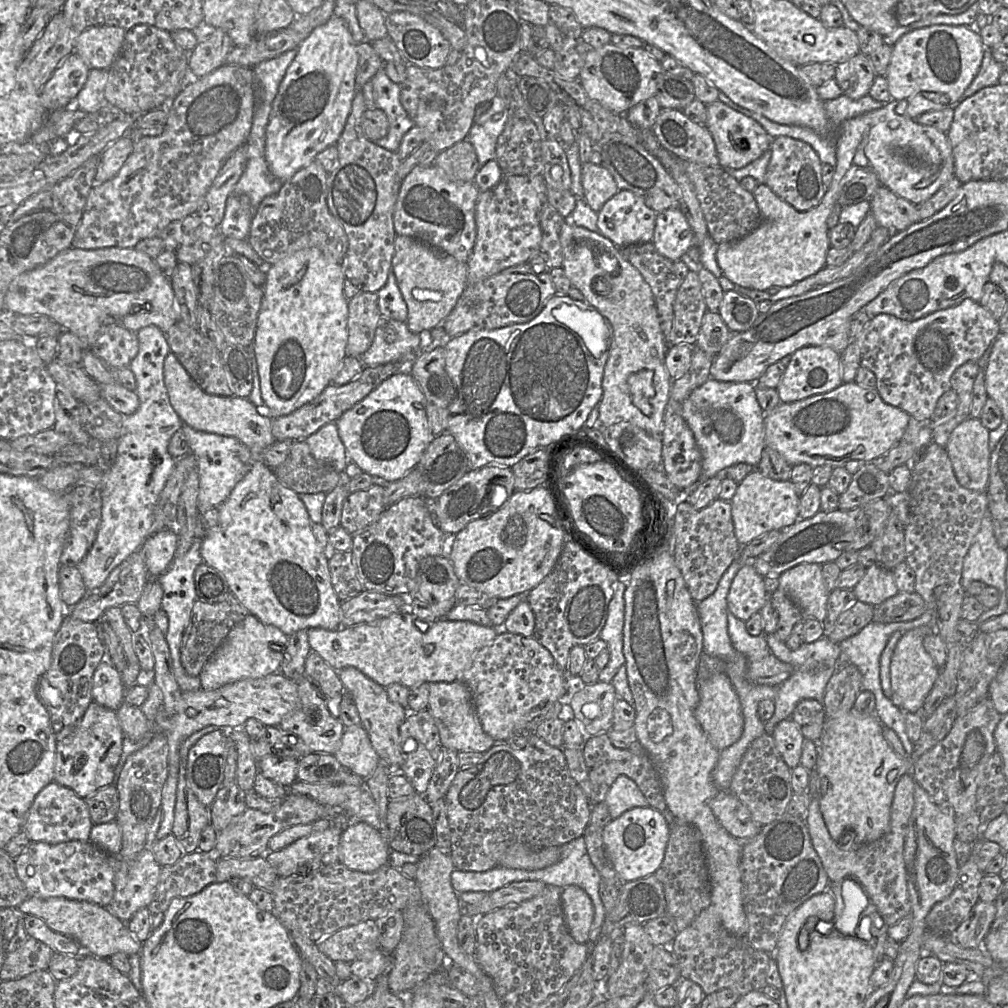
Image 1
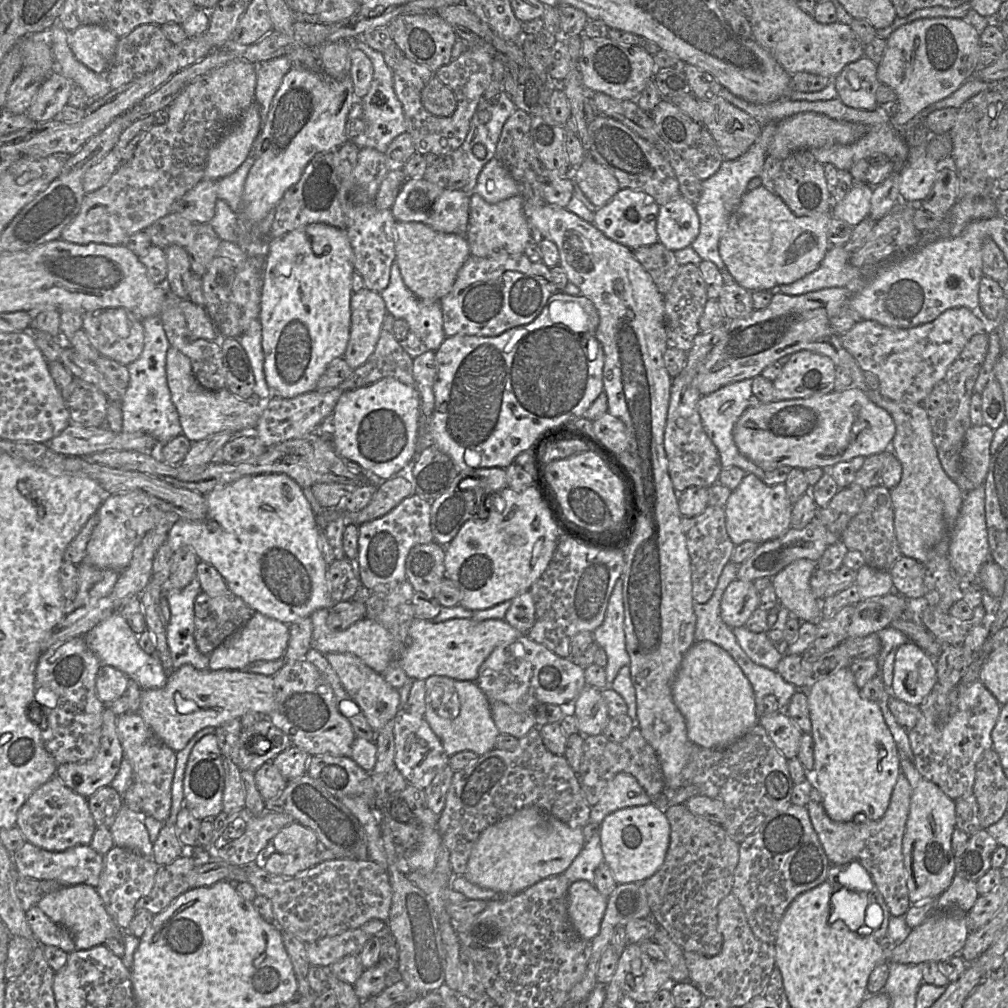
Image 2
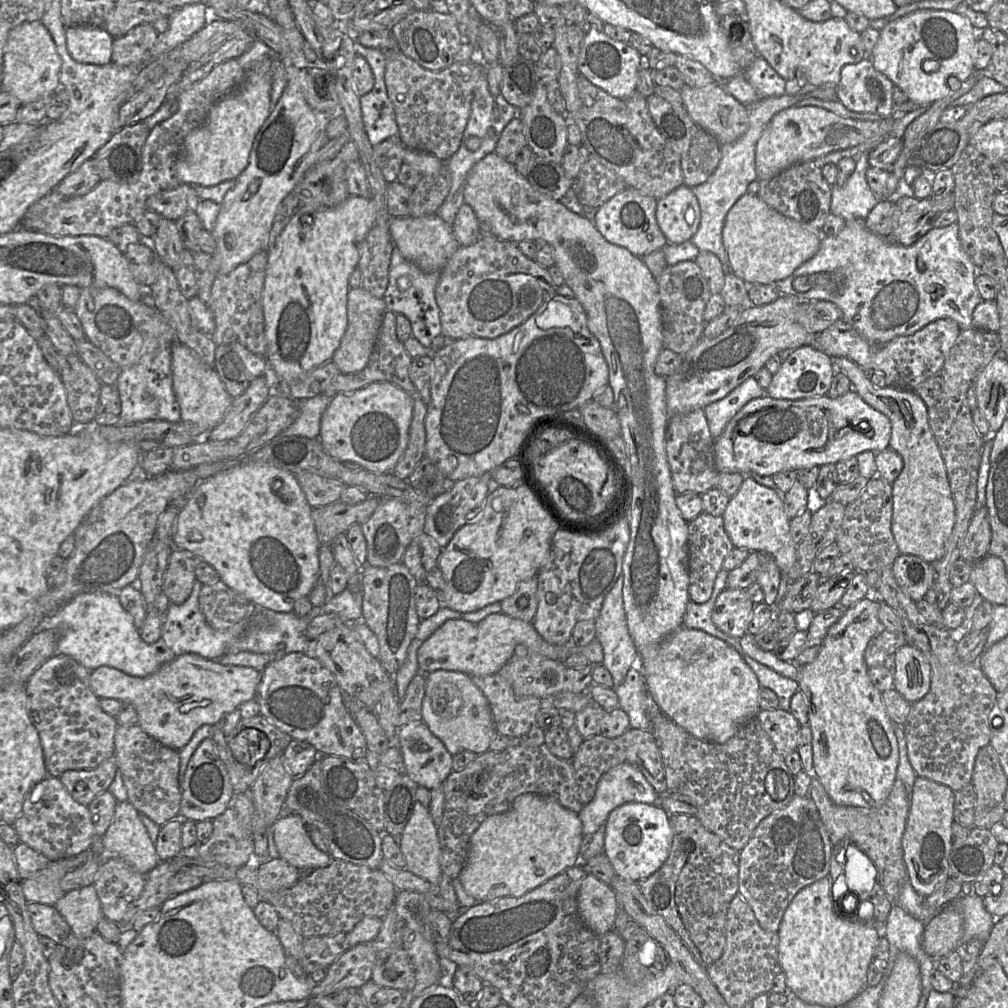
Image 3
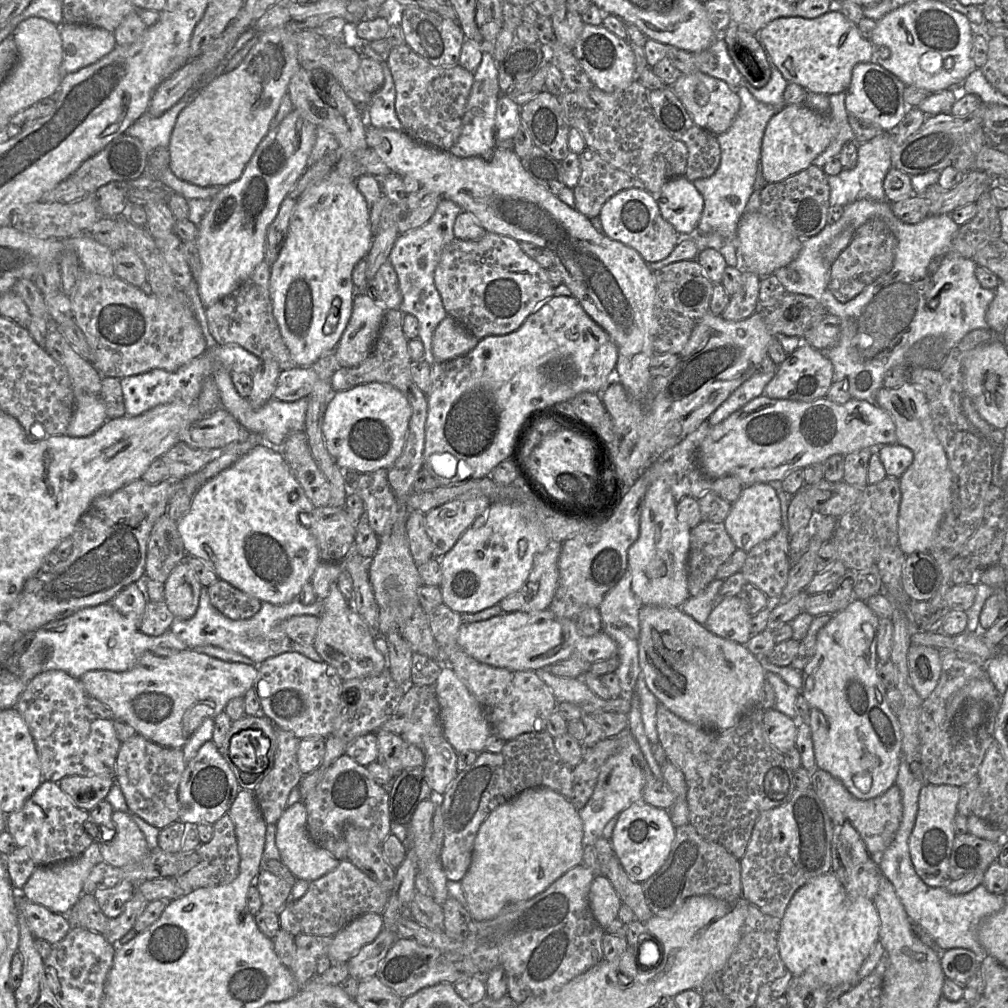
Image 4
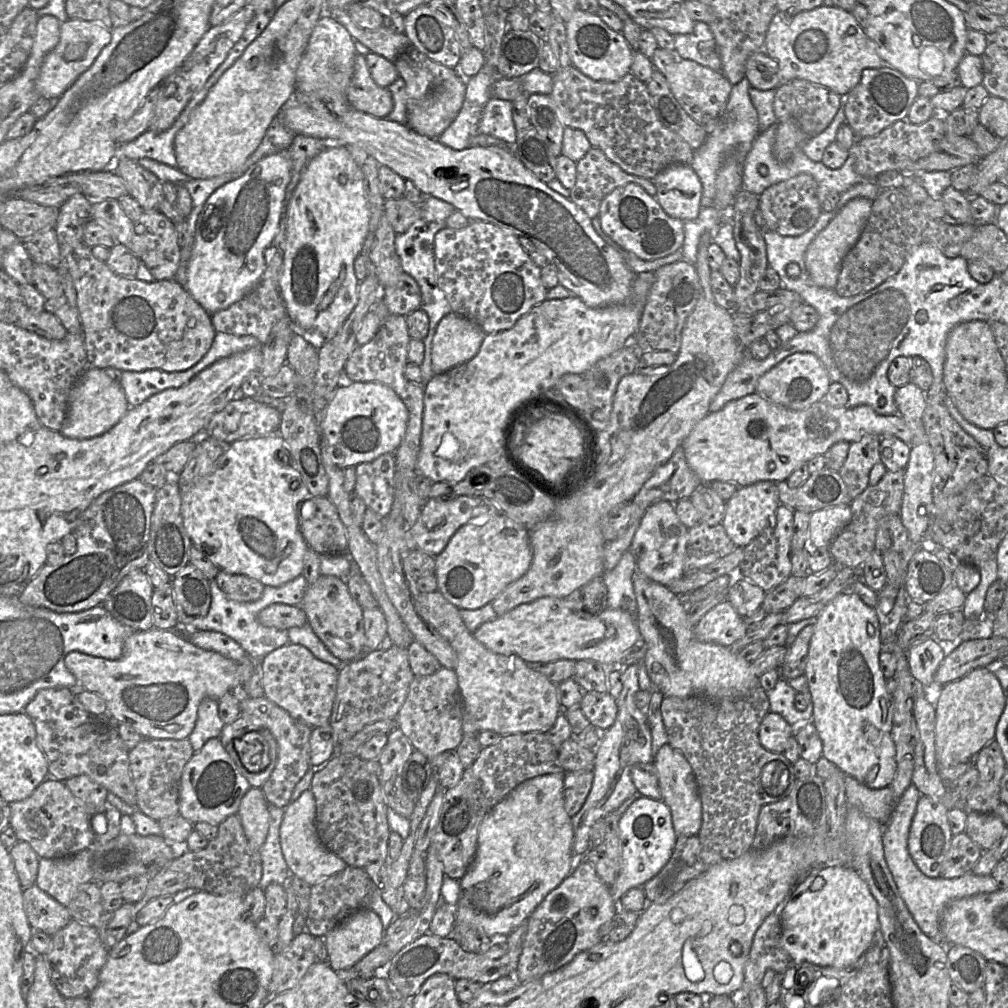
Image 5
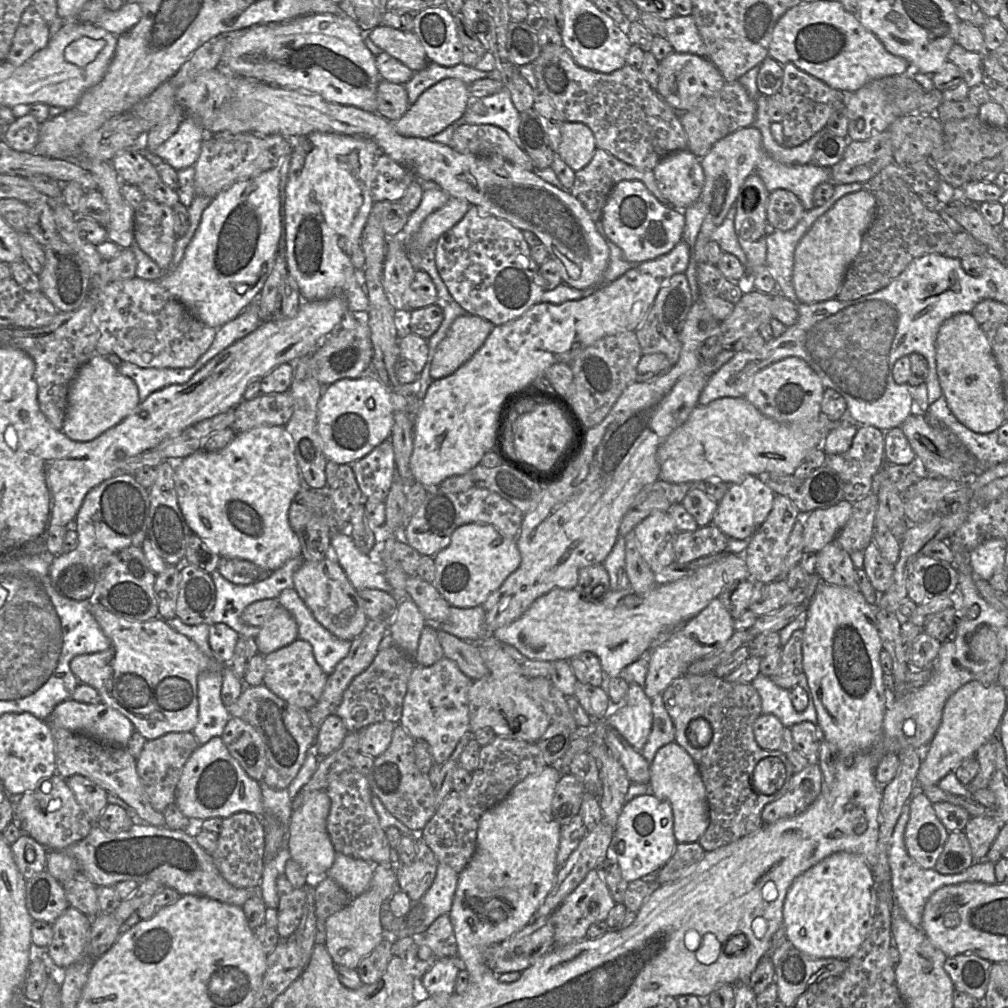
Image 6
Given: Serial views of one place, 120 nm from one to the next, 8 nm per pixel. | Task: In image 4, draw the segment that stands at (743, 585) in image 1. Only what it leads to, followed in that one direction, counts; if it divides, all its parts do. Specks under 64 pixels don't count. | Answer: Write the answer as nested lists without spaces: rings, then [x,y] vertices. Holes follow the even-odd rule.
[[[738,595],[729,596],[717,601],[704,626],[717,636],[745,645],[752,636],[751,617]]]

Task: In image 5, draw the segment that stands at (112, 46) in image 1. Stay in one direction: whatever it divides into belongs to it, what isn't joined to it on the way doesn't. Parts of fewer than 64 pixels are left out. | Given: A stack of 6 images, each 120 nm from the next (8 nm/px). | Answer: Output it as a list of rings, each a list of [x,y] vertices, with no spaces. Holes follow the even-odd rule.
[[[69,18],[61,23],[60,40],[45,56],[36,80],[36,90],[39,95],[48,100],[58,100],[77,78],[92,66],[111,39],[112,29],[98,22]]]

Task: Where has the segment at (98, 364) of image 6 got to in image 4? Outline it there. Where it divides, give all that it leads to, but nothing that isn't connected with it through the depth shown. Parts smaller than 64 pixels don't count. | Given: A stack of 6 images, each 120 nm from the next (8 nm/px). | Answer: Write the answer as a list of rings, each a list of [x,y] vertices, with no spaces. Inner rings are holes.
[[[86,394],[75,399],[75,410],[65,432],[72,437],[93,434],[108,419],[106,407],[100,395]]]

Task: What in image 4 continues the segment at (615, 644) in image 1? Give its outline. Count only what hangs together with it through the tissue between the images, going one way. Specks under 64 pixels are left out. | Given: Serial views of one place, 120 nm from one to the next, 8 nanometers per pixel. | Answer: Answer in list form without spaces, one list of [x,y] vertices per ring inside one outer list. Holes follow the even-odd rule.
[[[627,569],[618,583],[606,593],[598,607],[602,621],[602,631],[617,644],[619,666],[614,673],[619,679],[621,695],[633,693],[637,678],[641,674],[639,665],[639,609],[642,605],[631,589],[631,580],[632,574]]]

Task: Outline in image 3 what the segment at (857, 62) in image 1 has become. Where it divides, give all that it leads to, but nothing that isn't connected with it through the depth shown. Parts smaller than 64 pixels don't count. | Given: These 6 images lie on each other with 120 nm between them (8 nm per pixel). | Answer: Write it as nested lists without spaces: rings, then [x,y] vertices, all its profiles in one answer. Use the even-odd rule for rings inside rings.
[[[870,57],[857,64],[846,64],[836,85],[836,98],[848,110],[878,114],[881,118],[894,116],[894,83],[875,69]]]

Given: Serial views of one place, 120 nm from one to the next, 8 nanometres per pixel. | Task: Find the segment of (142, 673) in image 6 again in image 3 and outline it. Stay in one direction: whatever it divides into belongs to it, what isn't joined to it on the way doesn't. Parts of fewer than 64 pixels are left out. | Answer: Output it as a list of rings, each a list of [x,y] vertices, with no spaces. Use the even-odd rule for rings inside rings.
[[[195,653],[175,656],[156,672],[137,677],[128,675],[114,667],[99,666],[90,673],[90,686],[100,698],[113,698],[131,703],[137,711],[138,725],[164,746],[180,750],[204,724],[216,725],[222,716],[238,708],[243,702],[256,698],[262,673],[247,666],[224,665],[218,660],[203,658]]]

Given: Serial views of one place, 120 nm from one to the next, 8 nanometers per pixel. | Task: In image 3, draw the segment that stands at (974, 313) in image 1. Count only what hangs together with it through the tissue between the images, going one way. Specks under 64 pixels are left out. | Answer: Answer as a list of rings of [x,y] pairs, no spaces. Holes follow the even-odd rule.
[[[939,319],[909,336],[899,336],[884,345],[873,345],[862,337],[850,324],[837,320],[824,331],[814,335],[814,346],[829,357],[846,357],[866,372],[882,371],[887,386],[913,390],[924,380],[940,375],[944,362],[961,332],[951,319]]]

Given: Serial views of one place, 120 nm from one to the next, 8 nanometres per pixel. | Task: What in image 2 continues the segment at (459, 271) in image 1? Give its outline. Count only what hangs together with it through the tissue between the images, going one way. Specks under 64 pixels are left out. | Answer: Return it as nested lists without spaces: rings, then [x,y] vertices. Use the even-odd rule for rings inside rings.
[[[396,220],[394,233],[395,262],[406,287],[423,301],[440,303],[452,290],[459,270],[471,255],[466,236],[437,232],[420,222]]]

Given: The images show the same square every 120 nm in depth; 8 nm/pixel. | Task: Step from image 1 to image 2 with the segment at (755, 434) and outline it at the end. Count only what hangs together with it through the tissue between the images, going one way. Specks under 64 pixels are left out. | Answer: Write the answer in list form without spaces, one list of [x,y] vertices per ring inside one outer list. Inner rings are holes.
[[[746,379],[728,384],[711,394],[704,395],[698,401],[698,411],[705,432],[718,450],[722,468],[738,467],[764,481],[765,472],[763,469],[743,456],[733,439],[733,429],[740,416],[750,406],[761,404],[752,392],[752,384],[753,379]]]

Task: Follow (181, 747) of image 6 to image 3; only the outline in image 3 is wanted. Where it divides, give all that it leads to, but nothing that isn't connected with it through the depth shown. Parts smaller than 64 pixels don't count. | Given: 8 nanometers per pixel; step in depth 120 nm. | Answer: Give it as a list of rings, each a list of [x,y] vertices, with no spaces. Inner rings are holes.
[[[118,724],[114,736],[114,756],[127,789],[128,801],[139,813],[160,826],[180,818],[179,750],[164,746],[138,724]]]

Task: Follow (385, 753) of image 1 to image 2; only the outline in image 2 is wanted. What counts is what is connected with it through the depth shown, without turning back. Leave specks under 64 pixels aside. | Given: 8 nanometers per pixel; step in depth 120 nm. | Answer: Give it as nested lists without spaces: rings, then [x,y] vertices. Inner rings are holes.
[[[328,653],[324,656],[375,732],[379,732],[389,721],[396,718],[401,709],[400,696],[398,690],[387,683],[382,674],[375,672],[351,653]]]

